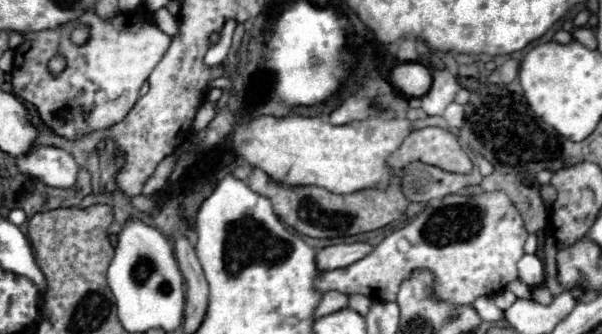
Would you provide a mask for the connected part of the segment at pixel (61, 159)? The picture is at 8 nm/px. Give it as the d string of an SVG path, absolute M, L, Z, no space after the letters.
M35 147L29 155L17 159L17 167L51 187L71 187L79 171L75 159L59 147Z

